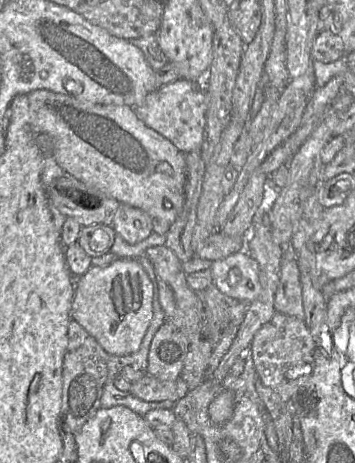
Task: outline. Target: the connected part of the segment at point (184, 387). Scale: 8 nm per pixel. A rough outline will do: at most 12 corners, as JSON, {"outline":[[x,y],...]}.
{"outline":[[149,374],[129,390],[146,402],[177,402],[188,391],[181,376],[164,381]]}

